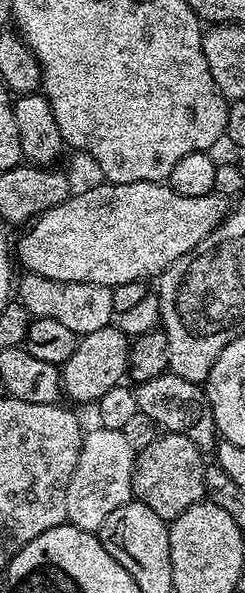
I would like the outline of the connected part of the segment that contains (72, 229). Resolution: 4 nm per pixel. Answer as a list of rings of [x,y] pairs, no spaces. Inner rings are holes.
[[[158,181],[102,184],[95,185],[84,193],[76,192],[60,205],[47,209],[20,232],[24,233],[19,237],[17,261],[24,265],[22,268],[26,272],[36,273],[45,279],[97,283],[112,287],[130,281],[155,279],[174,261],[181,259],[181,255],[193,251],[193,247],[197,247],[197,243],[205,239],[205,235],[212,233],[227,218],[229,212],[229,204],[220,195],[177,195],[170,184]]]

